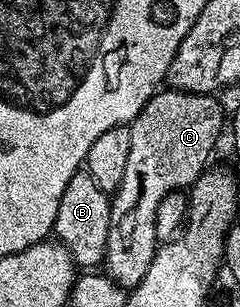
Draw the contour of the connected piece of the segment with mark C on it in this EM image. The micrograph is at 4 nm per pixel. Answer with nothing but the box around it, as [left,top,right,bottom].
[104,87,222,291]

